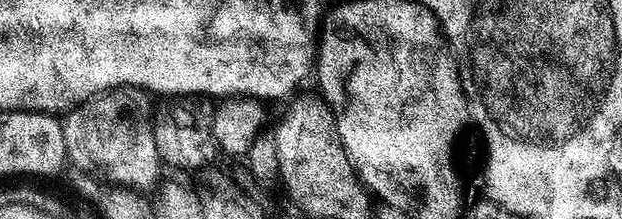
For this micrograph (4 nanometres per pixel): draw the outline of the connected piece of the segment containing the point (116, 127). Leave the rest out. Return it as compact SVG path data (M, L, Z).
M123 87L101 92L75 105L62 121L69 162L113 186L148 193L157 185L164 167L149 101L152 99L146 91Z

